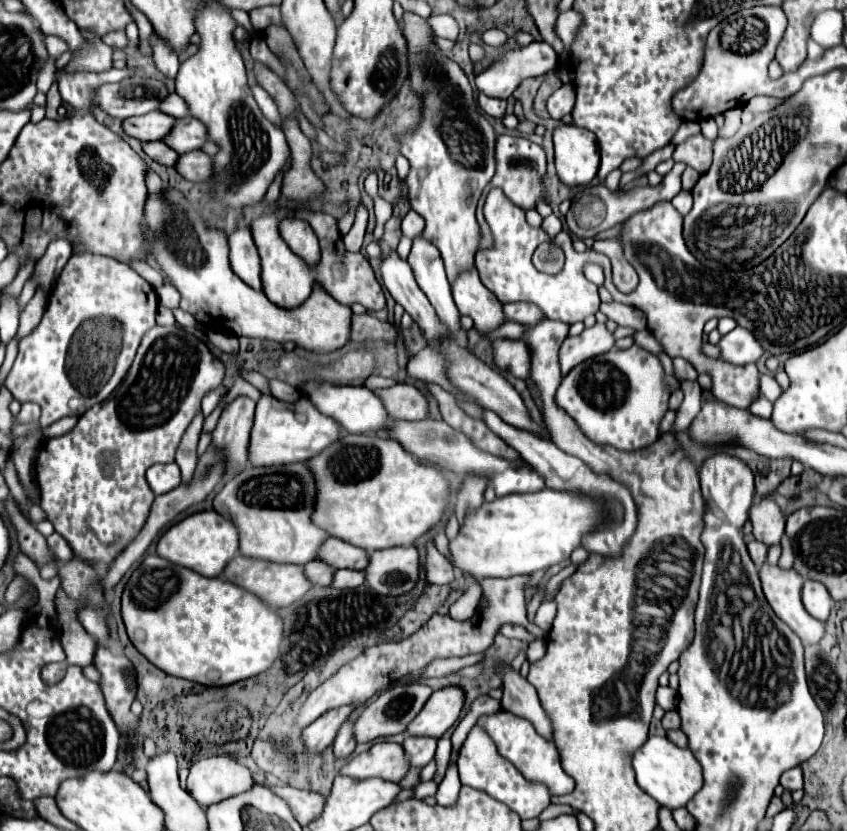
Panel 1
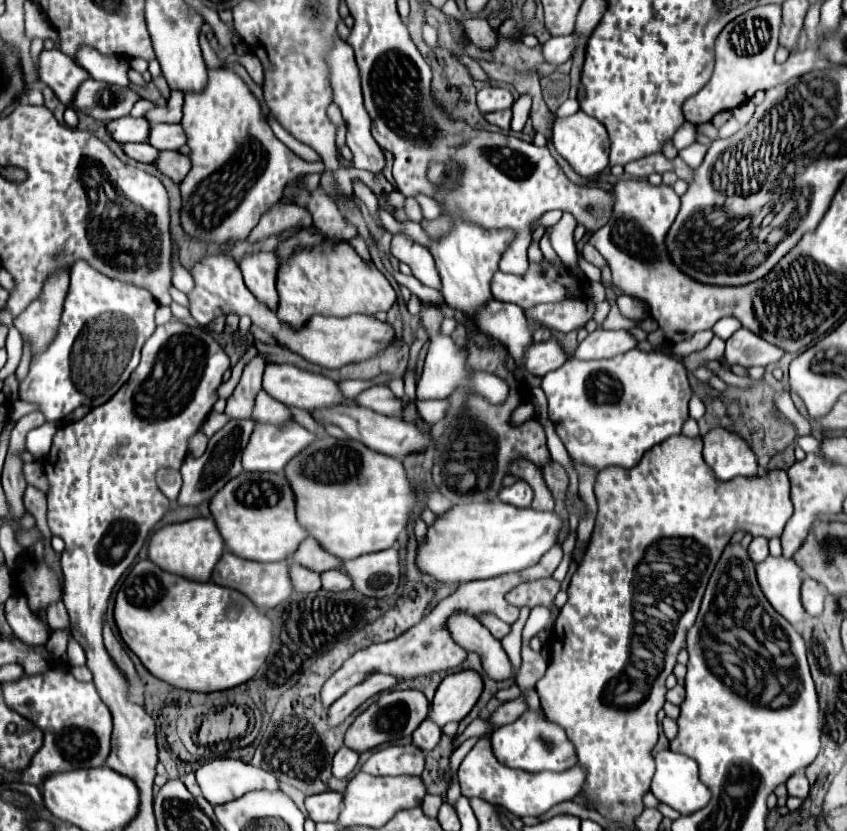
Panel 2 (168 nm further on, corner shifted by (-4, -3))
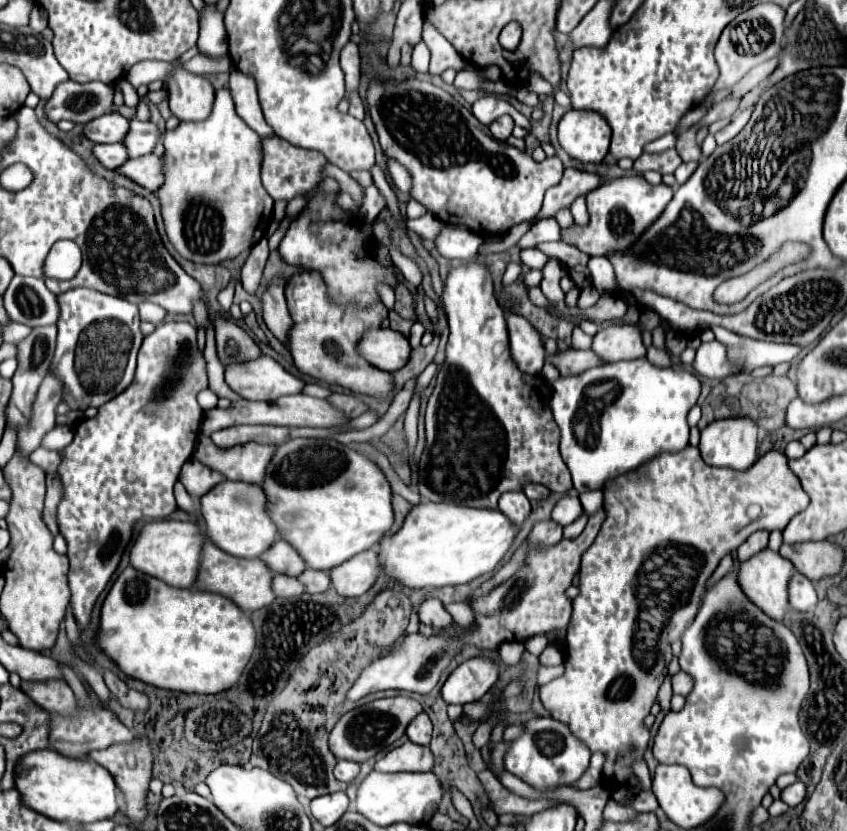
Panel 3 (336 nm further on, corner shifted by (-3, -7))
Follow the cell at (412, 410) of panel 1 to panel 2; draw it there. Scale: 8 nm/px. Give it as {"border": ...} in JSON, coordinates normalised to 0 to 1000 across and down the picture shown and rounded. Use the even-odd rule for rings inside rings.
{"border":[[[443,463],[443,466],[436,466],[436,468],[426,471],[419,478],[419,485],[429,487],[429,490],[436,490],[443,497],[452,497],[452,499],[464,499],[464,497],[476,492],[476,483],[469,480],[464,475],[464,471],[459,466],[452,466],[452,463]]]}

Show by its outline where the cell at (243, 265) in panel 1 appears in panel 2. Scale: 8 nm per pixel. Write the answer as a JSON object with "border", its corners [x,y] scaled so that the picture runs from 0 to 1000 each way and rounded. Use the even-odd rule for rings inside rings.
{"border":[[[301,304],[285,314],[285,326],[292,348],[303,357],[306,365],[327,374],[329,355],[327,355],[327,326],[332,319],[332,307],[327,304]]]}

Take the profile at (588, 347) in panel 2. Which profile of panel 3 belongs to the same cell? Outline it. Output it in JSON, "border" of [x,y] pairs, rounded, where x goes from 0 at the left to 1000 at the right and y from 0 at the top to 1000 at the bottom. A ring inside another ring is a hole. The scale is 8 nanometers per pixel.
{"border":[[[727,391],[708,396],[701,403],[699,422],[718,437],[734,432],[753,432],[763,427],[763,418],[758,415],[756,398],[746,391]]]}

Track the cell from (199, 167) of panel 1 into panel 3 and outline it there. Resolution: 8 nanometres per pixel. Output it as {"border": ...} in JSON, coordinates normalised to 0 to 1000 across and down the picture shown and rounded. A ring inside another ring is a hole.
{"border":[[[182,184],[153,191],[153,196],[146,196],[139,206],[177,230],[184,230],[194,220],[194,191]]]}

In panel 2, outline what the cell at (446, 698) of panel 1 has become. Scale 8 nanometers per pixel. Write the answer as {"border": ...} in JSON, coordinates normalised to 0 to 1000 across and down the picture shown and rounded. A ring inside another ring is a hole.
{"border":[[[547,805],[528,812],[509,846],[506,863],[518,875],[530,868],[544,868],[570,834],[570,817],[558,805]]]}

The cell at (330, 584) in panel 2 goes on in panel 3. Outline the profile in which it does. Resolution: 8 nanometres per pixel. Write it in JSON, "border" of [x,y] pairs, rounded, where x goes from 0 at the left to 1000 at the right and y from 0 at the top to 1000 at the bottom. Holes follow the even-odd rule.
{"border":[[[361,685],[361,690],[357,690],[352,697],[361,704],[364,714],[380,714],[380,711],[390,709],[390,692],[387,692],[387,687]]]}

